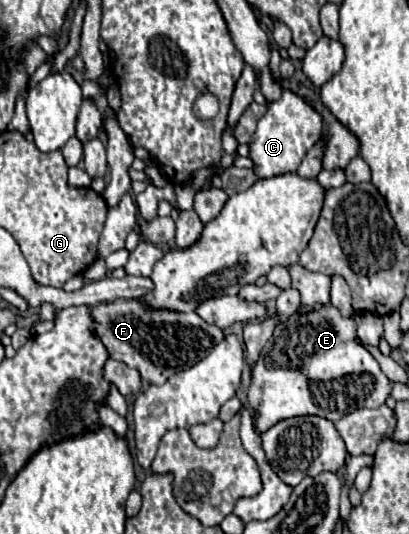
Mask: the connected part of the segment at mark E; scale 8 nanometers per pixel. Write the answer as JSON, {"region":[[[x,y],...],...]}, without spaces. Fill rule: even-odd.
{"region":[[[315,306],[311,314],[291,314],[285,322],[279,322],[273,336],[267,340],[259,360],[251,370],[251,384],[247,390],[247,400],[257,416],[257,430],[265,432],[277,422],[293,416],[323,416],[337,422],[349,412],[359,408],[379,408],[389,392],[391,380],[381,372],[377,360],[355,342],[355,320],[343,318],[333,306]]]}

